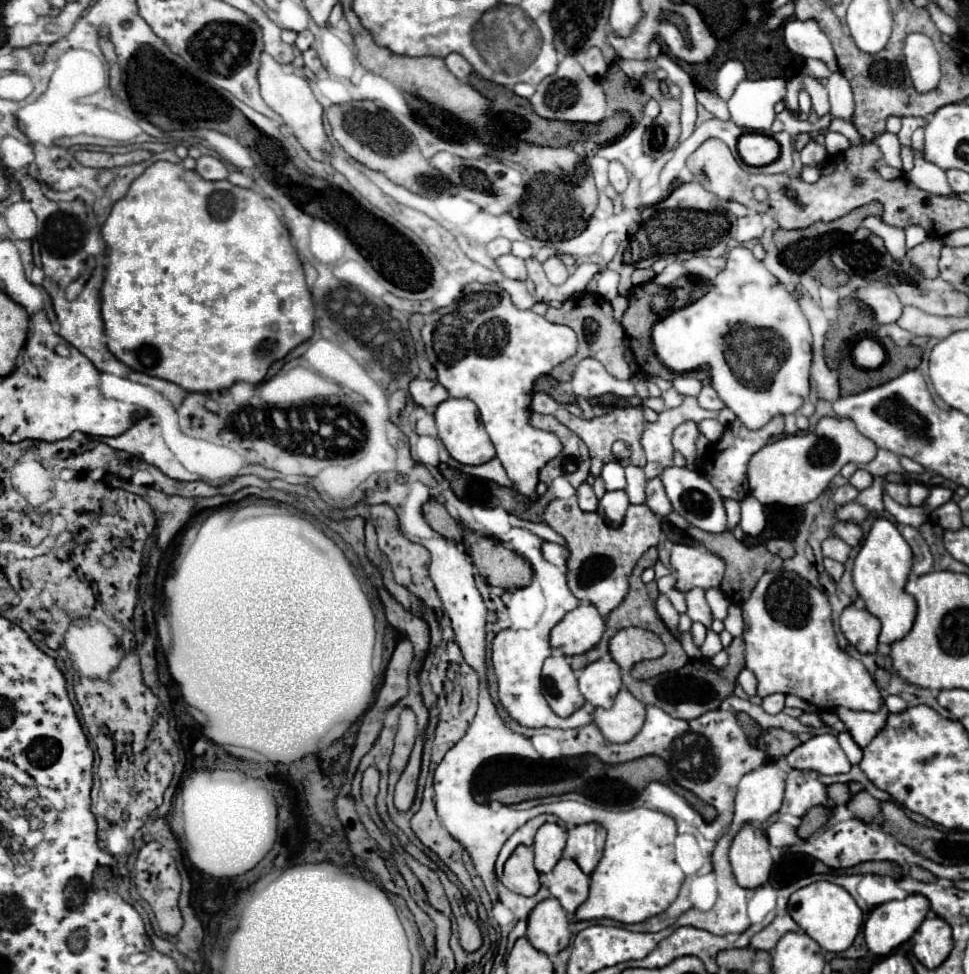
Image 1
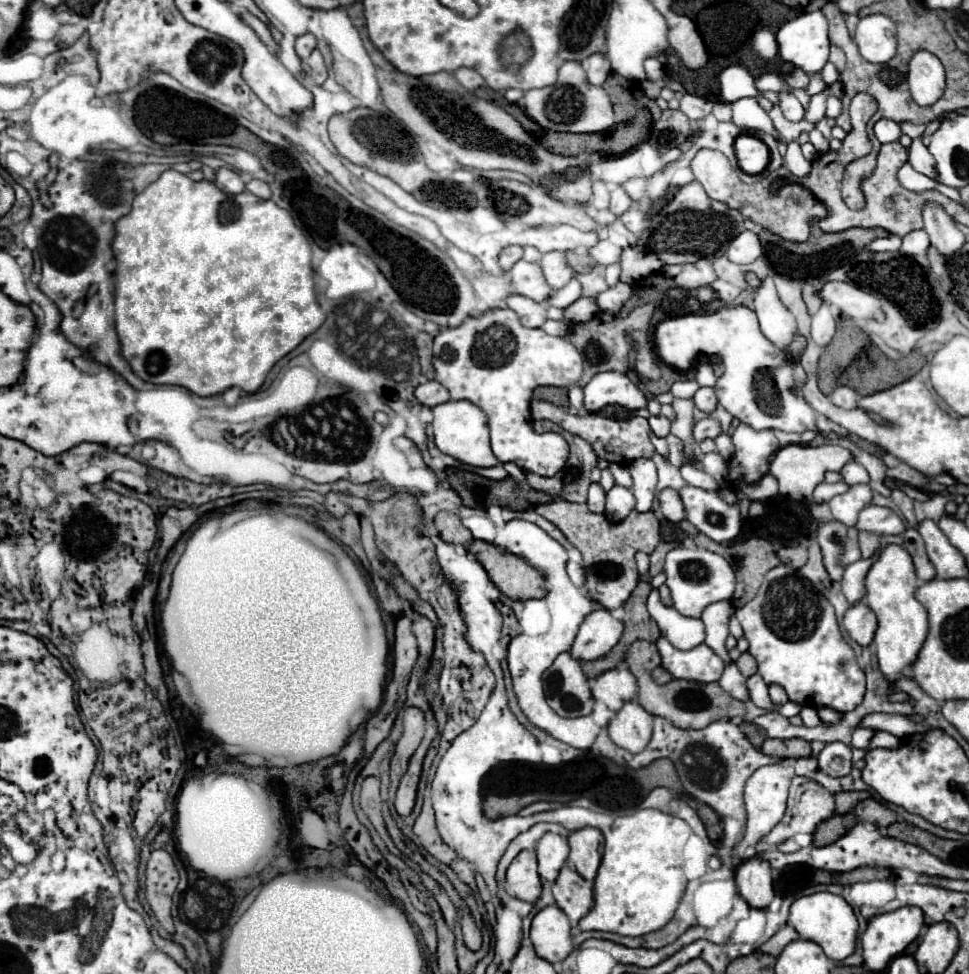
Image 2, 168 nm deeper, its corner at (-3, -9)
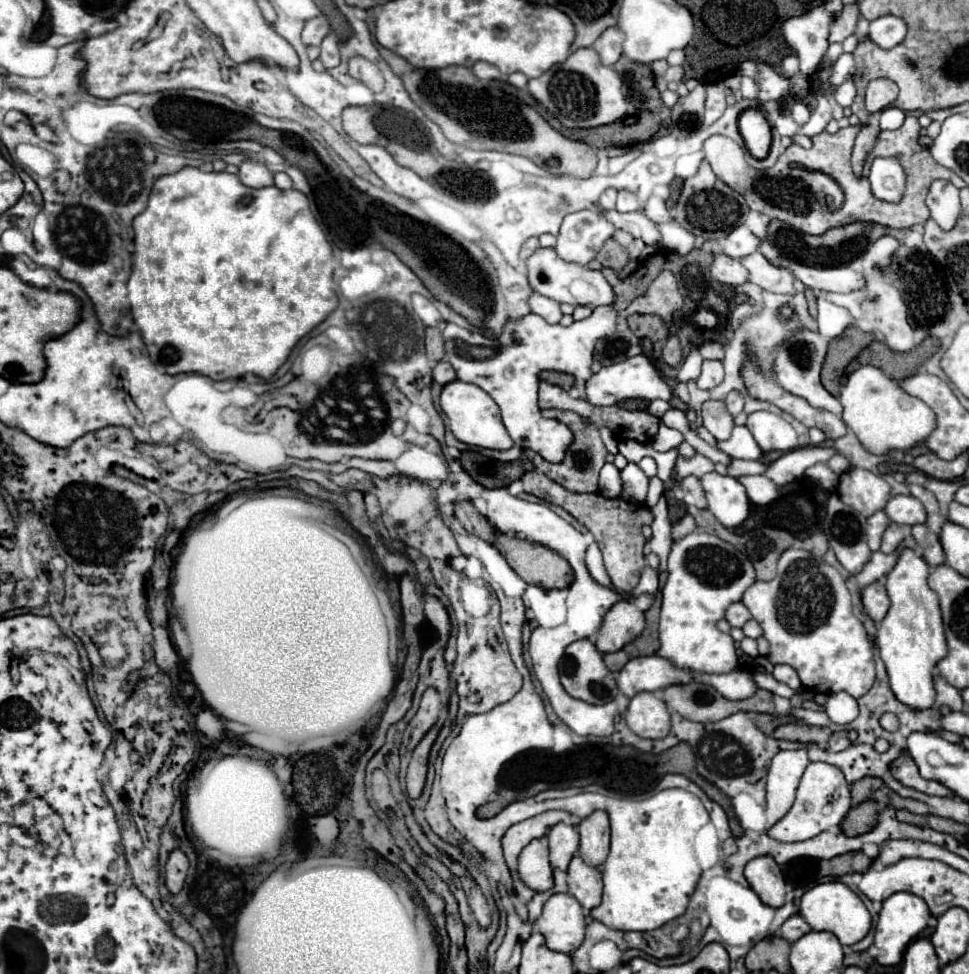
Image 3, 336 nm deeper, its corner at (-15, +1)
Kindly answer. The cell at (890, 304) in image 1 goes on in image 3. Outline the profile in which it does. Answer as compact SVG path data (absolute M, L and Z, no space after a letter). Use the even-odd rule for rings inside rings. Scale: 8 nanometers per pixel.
M763 238L763 242L761 242L761 252L773 264L789 268L805 286L813 288L815 292L847 294L847 292L855 292L855 290L863 290L865 288L865 276L861 272L857 272L857 270L851 270L849 266L841 266L841 268L813 268L813 266L795 264L793 260L787 260L787 258L779 256L777 248L771 246L767 242L767 238Z

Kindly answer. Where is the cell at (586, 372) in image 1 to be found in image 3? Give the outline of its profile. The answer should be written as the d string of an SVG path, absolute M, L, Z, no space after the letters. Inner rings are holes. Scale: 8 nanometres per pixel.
M643 354L627 358L607 368L601 368L597 374L593 374L587 380L587 400L595 406L613 406L619 400L627 400L627 398L641 398L641 400L657 400L657 398L669 400L671 398L671 390L667 382L661 378L661 374Z

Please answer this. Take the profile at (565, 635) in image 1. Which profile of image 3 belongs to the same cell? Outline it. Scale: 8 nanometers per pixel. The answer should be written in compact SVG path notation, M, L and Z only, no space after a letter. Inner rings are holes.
M621 600L605 614L599 634L595 638L595 646L601 654L617 652L633 638L637 638L643 628L645 628L643 612L633 602Z

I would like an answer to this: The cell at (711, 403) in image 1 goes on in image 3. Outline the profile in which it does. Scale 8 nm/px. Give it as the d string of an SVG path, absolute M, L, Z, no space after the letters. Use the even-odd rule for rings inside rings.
M705 360L701 376L697 378L697 386L701 390L713 390L723 382L723 364L717 360Z

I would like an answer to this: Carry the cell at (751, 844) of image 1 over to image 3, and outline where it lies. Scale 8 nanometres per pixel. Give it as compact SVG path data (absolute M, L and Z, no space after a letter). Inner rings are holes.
M757 856L745 866L745 878L763 904L779 908L785 902L785 878L771 856Z

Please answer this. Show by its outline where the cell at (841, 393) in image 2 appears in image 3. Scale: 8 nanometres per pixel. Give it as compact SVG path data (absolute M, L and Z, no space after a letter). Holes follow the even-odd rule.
M875 366L857 368L847 378L847 384L841 388L839 400L845 408L843 410L845 424L857 434L861 444L873 454L887 454L891 448L909 450L917 442L925 440L935 428L933 410L921 400L905 394L895 380L887 378Z

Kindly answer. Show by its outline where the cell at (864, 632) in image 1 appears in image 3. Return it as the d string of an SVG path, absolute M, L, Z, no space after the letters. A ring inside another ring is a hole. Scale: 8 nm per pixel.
M881 582L869 584L867 588L863 588L861 602L863 602L863 612L873 622L881 622L883 616L887 614L887 608L889 608L889 596L885 592L885 586Z

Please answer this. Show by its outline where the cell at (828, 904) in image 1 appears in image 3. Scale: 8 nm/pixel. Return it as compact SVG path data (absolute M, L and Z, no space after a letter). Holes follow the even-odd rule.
M825 882L825 884L819 884L819 886L811 888L809 892L805 892L801 898L799 914L807 920L807 924L813 930L833 932L843 946L857 944L859 940L863 940L867 936L867 932L871 928L871 914L867 912L865 904L849 886L845 886L841 882Z

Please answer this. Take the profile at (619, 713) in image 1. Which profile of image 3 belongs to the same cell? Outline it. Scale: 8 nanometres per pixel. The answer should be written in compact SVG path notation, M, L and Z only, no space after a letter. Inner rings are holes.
M639 692L625 712L627 726L641 738L657 740L669 734L671 720L665 702L655 692Z

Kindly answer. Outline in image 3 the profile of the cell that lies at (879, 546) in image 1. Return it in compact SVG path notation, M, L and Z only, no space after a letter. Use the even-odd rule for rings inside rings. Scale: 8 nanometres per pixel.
M903 548L895 568L885 578L891 608L877 628L877 646L889 674L891 690L903 704L917 710L933 706L933 668L947 654L939 598L927 586L927 576L929 564L911 548Z

